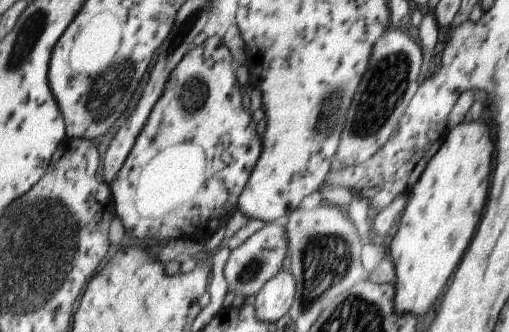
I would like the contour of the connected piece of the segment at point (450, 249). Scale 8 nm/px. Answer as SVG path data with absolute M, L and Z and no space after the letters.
M482 121L459 123L450 130L443 147L408 195L399 228L389 245L397 267L395 310L400 309L402 315L404 312L424 315L444 295L474 235L486 201L492 149L488 125Z

